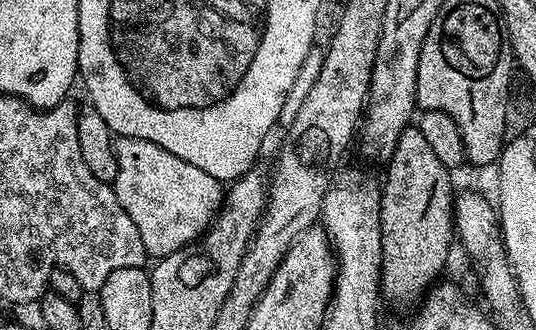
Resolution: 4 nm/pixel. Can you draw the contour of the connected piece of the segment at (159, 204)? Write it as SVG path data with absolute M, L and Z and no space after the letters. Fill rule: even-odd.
M118 138L115 139L114 149L118 159L118 173L112 187L120 206L128 210L128 218L136 222L136 230L140 230L147 257L161 258L172 254L194 243L198 237L206 233L210 223L222 209L223 181L212 178L212 174L204 174L200 166L192 166L192 162L184 162L184 158L176 158L176 154L168 154L168 150L156 146L156 142Z

